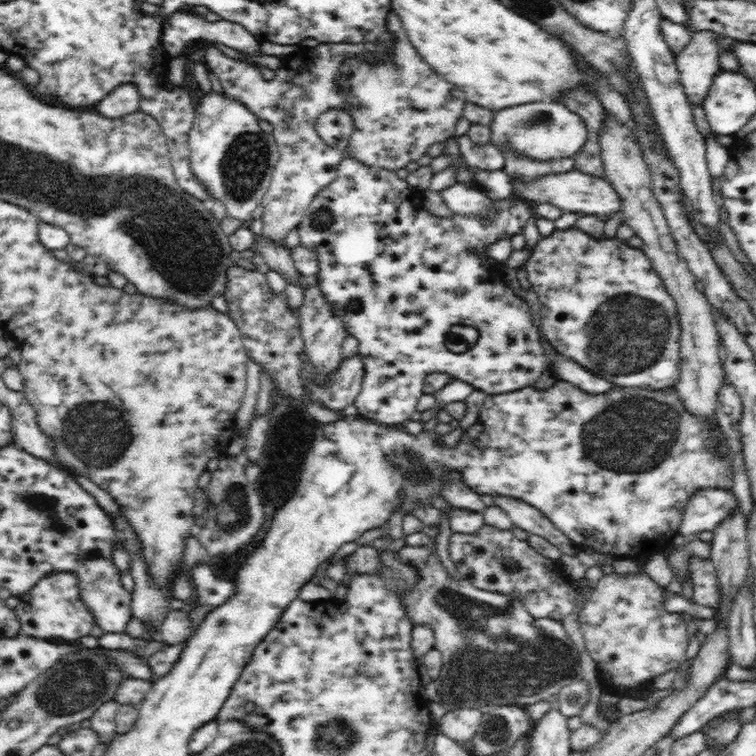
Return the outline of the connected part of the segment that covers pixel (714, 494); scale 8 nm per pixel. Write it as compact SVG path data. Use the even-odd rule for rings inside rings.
M731 489L697 490L688 501L678 532L686 539L692 539L704 530L713 531L736 507L737 498Z

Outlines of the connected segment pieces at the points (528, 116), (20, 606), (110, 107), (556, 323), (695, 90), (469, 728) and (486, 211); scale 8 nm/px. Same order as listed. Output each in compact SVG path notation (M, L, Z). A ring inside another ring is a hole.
M534 102L524 106L512 106L506 110L495 110L493 113L492 124L488 127L491 131L490 143L502 153L511 150L518 156L527 156L530 160L550 162L575 156L587 141L586 123L563 103Z
M55 572L38 582L24 597L18 597L12 608L21 624L21 634L40 640L77 643L92 632L94 615L80 599L80 585L74 573Z
M124 84L112 90L111 94L97 103L96 110L98 114L106 118L124 117L130 112L137 111L140 108L141 94L134 84Z
M578 227L569 229L556 229L550 236L544 236L538 240L533 248L529 259L524 265L527 270L527 278L531 284L531 290L538 298L540 316L542 317L539 330L542 332L543 340L547 341L560 354L568 360L577 362L580 366L590 372L594 372L600 378L608 379L613 386L620 388L651 388L652 390L664 390L672 388L678 382L680 372L680 323L675 300L669 295L664 286L663 280L653 269L650 259L639 248L630 247L626 241L613 238L598 239L592 238Z
M712 31L691 34L690 42L675 59L687 101L690 104L702 105L712 88L714 76L723 71L719 63L720 48L731 52L736 41Z
M478 708L448 710L438 722L439 730L467 748L467 743L472 740L481 724L481 718L482 713Z
M456 182L440 195L455 214L468 218L470 216L485 216L485 218L494 216L493 202L480 189Z

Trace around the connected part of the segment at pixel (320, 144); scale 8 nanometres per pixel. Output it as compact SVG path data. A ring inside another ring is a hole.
M393 10L388 12L386 27L394 37L394 44L390 46L390 50L385 50L381 42L362 42L358 46L340 42L320 43L312 48L311 57L308 59L298 60L294 55L292 58L280 58L276 76L268 81L264 80L260 68L254 67L252 62L246 63L244 60L234 60L225 56L214 45L205 50L205 64L222 83L224 93L230 99L246 106L250 112L256 114L258 120L269 122L274 127L271 134L276 139L280 160L274 166L270 186L261 203L263 207L261 234L267 240L284 245L284 238L292 228L297 228L302 220L302 214L306 212L314 198L336 178L337 166L344 155L354 157L366 166L396 171L398 168L405 168L409 162L422 158L432 144L444 143L455 137L456 124L463 117L463 108L467 104L466 95L462 93L462 89L436 73L418 55L418 51L406 36L400 17ZM383 53L393 56L389 61L385 61ZM338 107L347 107L350 110L355 125L344 152L328 145L316 131L317 119L321 114Z

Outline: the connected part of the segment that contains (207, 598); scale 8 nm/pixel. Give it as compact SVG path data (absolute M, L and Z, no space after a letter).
M198 564L190 571L192 585L195 588L195 597L191 602L194 605L210 605L218 607L226 604L234 592L234 582L220 580L214 576L207 564Z

